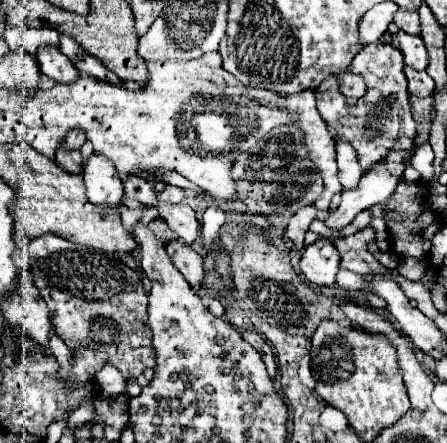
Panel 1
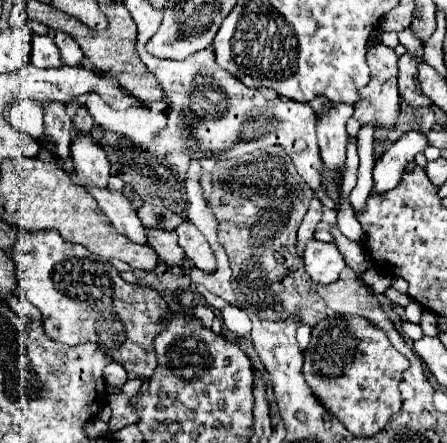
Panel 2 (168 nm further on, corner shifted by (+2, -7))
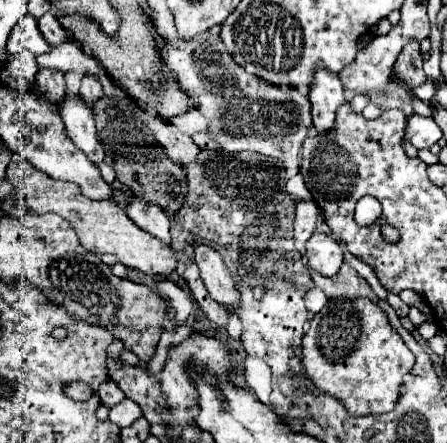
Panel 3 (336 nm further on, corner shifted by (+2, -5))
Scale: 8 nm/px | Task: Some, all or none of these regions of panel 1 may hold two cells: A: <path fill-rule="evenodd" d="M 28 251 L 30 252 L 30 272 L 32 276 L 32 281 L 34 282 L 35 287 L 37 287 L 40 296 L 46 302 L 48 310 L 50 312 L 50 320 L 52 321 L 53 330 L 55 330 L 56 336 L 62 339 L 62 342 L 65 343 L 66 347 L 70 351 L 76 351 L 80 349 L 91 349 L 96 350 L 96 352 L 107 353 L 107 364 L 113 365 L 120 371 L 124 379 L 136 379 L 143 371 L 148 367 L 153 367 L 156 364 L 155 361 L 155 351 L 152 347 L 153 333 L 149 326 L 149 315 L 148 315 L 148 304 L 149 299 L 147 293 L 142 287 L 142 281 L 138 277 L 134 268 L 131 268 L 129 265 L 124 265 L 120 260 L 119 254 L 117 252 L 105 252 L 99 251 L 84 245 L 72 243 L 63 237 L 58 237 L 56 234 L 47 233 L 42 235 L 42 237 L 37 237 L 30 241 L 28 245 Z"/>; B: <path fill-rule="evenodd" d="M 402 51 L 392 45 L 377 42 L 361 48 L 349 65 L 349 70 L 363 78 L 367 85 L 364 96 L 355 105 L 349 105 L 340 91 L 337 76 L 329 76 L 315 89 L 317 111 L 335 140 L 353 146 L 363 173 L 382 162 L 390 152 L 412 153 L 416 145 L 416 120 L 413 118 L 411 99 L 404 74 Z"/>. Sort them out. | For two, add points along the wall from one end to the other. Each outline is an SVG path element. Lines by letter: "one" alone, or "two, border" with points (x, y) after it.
A: one
B: one

